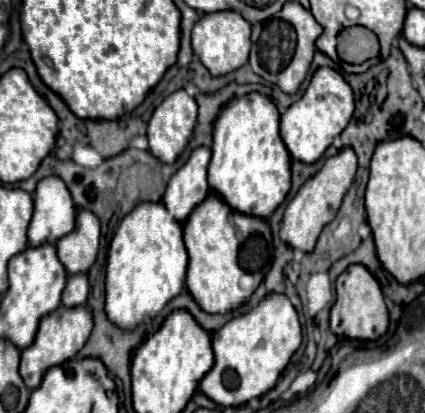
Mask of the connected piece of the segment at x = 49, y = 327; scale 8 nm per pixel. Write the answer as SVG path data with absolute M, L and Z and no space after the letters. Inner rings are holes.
M60 306L56 312L44 316L34 342L26 350L22 350L22 356L20 356L20 376L24 384L28 384L30 390L38 388L48 368L60 366L72 360L84 348L90 332L92 332L92 314L86 306L80 306L80 308Z

